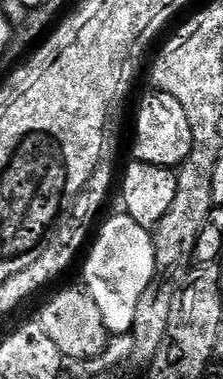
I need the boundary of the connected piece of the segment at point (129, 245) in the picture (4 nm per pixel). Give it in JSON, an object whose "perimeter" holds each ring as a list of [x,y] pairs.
{"perimeter":[[[125,214],[114,216],[102,228],[98,241],[90,248],[90,257],[82,268],[84,287],[96,302],[100,318],[104,318],[107,333],[118,336],[133,333],[136,305],[139,304],[148,282],[152,282],[156,266],[156,250],[151,229],[132,222]]]}

